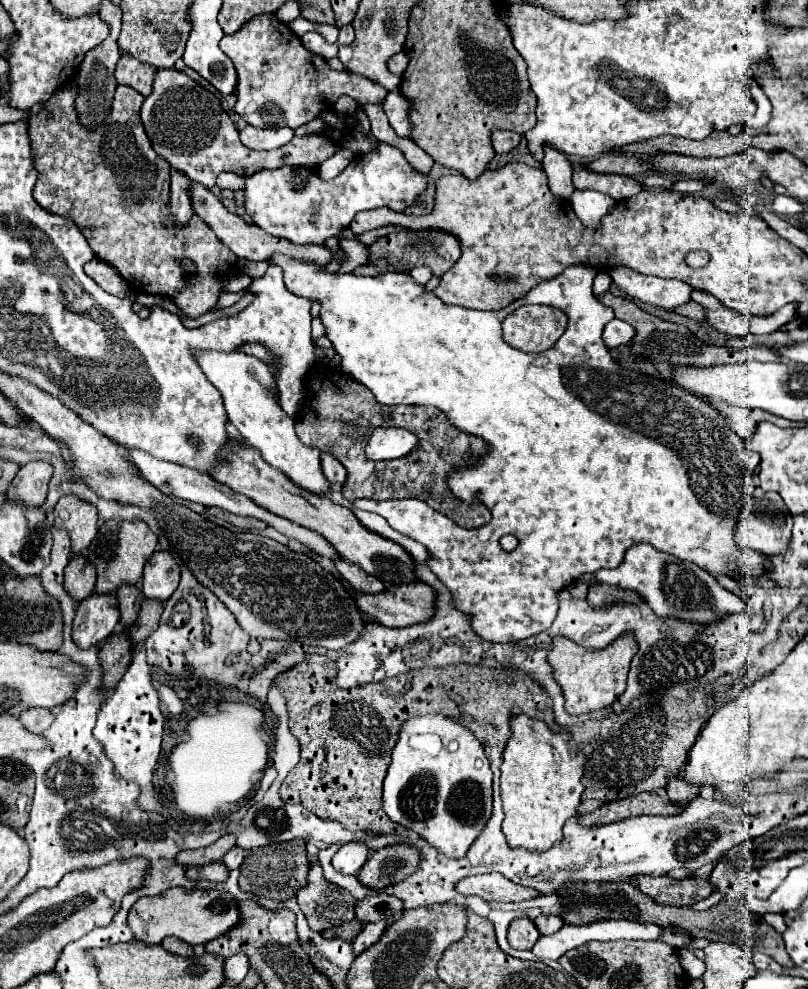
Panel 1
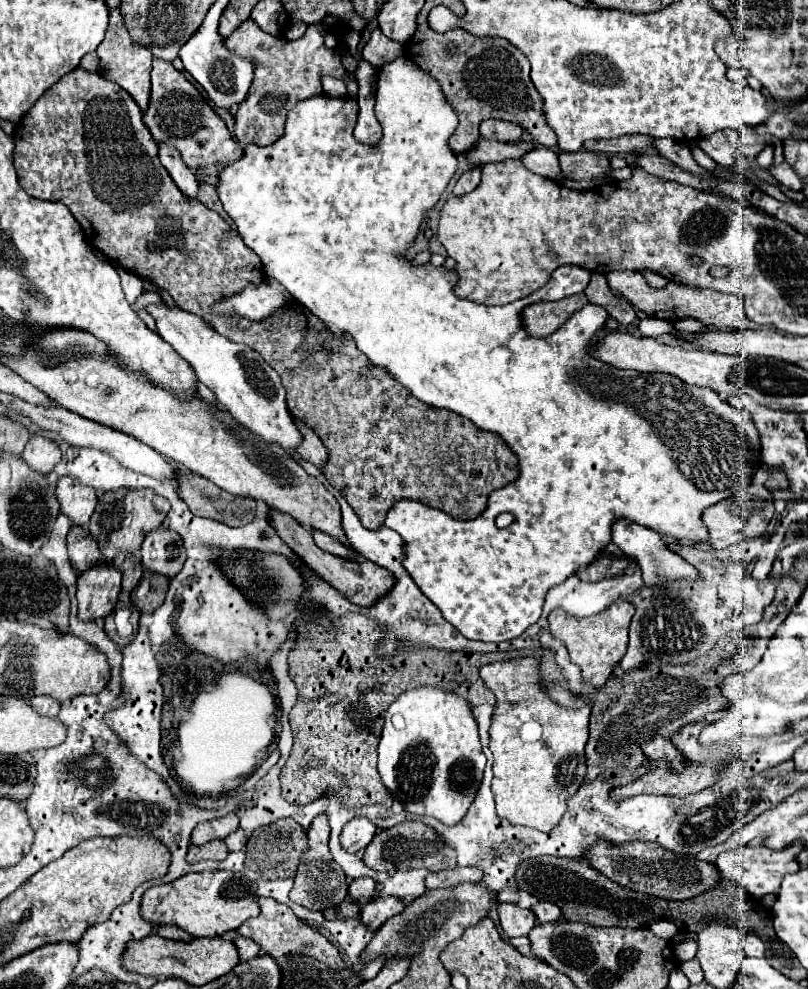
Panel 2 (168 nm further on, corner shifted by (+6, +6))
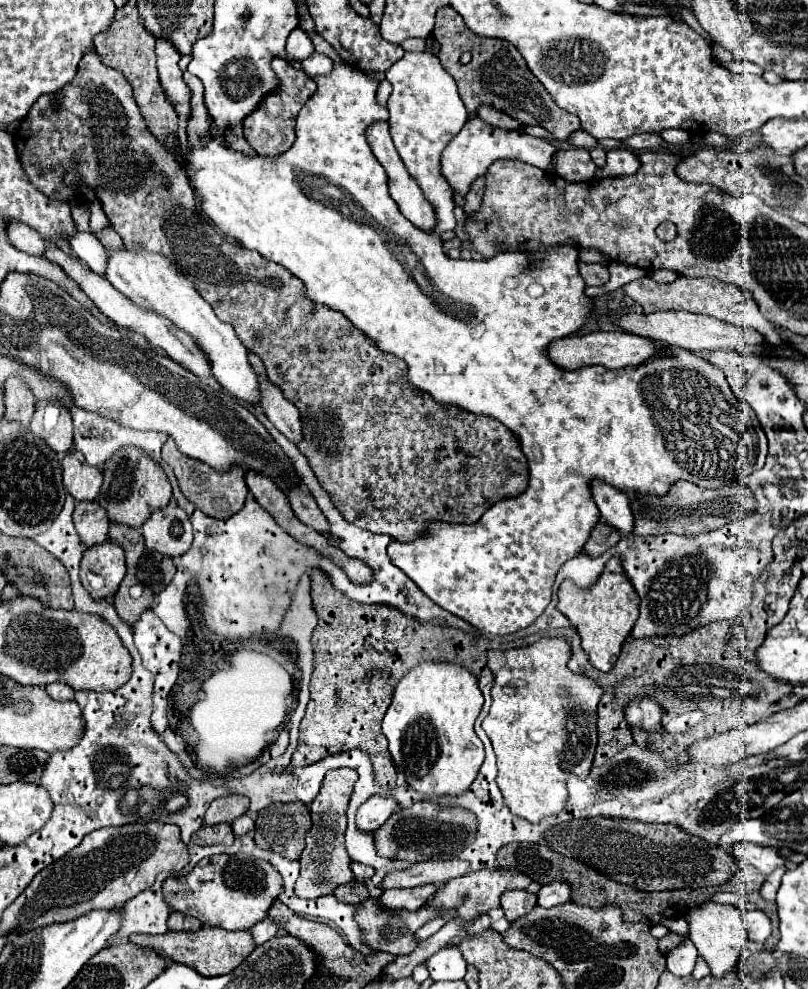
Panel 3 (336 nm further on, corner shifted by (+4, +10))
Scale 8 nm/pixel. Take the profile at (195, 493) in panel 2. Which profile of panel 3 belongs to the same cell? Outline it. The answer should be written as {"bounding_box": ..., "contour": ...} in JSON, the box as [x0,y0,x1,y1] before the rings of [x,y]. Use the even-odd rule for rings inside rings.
{"bounding_box":[162,437,248,519],"contour":[[[168,437],[168,441],[162,445],[162,459],[174,469],[178,485],[182,493],[188,497],[188,501],[192,501],[208,517],[226,519],[226,517],[232,517],[232,513],[240,511],[240,507],[244,505],[248,497],[248,487],[244,483],[244,469],[240,465],[232,465],[228,471],[216,471],[210,465],[180,453],[172,437]]]}

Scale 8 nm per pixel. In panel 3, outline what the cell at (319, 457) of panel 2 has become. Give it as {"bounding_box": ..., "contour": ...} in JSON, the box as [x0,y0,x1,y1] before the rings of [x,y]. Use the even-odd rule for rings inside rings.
{"bounding_box":[248,351,302,443],"contour":[[[248,351],[248,363],[252,365],[256,377],[258,377],[258,387],[260,387],[260,407],[266,413],[268,421],[292,443],[298,443],[302,437],[302,425],[300,425],[300,413],[298,409],[284,397],[282,389],[270,383],[266,375],[264,361]]]}

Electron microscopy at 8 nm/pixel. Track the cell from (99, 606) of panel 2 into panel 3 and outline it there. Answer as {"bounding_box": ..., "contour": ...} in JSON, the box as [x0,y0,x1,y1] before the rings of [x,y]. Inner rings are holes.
{"bounding_box":[80,541,126,599],"contour":[[[104,541],[84,551],[80,563],[80,579],[94,599],[114,595],[124,575],[126,575],[124,549],[118,543]]]}

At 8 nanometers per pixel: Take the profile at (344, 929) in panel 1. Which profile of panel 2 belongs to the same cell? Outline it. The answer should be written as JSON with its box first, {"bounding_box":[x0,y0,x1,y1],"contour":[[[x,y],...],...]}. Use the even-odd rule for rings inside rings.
{"bounding_box":[324,901,360,919],"contour":[[[342,901],[342,905],[324,911],[326,919],[358,919],[360,917],[360,905],[356,901]]]}

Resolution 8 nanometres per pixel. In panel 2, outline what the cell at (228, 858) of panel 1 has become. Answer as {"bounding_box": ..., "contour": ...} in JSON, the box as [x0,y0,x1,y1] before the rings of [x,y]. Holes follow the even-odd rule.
{"bounding_box":[224,829,246,851],"contour":[[[238,829],[238,831],[230,833],[230,837],[226,837],[224,843],[228,845],[228,851],[240,851],[246,845],[246,835],[244,835],[242,829]]]}

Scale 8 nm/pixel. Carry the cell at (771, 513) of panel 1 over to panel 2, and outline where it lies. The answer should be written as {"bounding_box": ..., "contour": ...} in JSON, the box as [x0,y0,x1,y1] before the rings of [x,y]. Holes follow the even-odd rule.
{"bounding_box":[702,485,774,549],"contour":[[[748,485],[746,489],[734,493],[734,497],[728,497],[726,501],[720,501],[718,505],[706,509],[702,513],[702,519],[710,529],[710,545],[714,549],[726,549],[738,541],[752,541],[754,537],[764,535],[770,519],[774,517],[772,499],[772,493],[764,485]]]}

